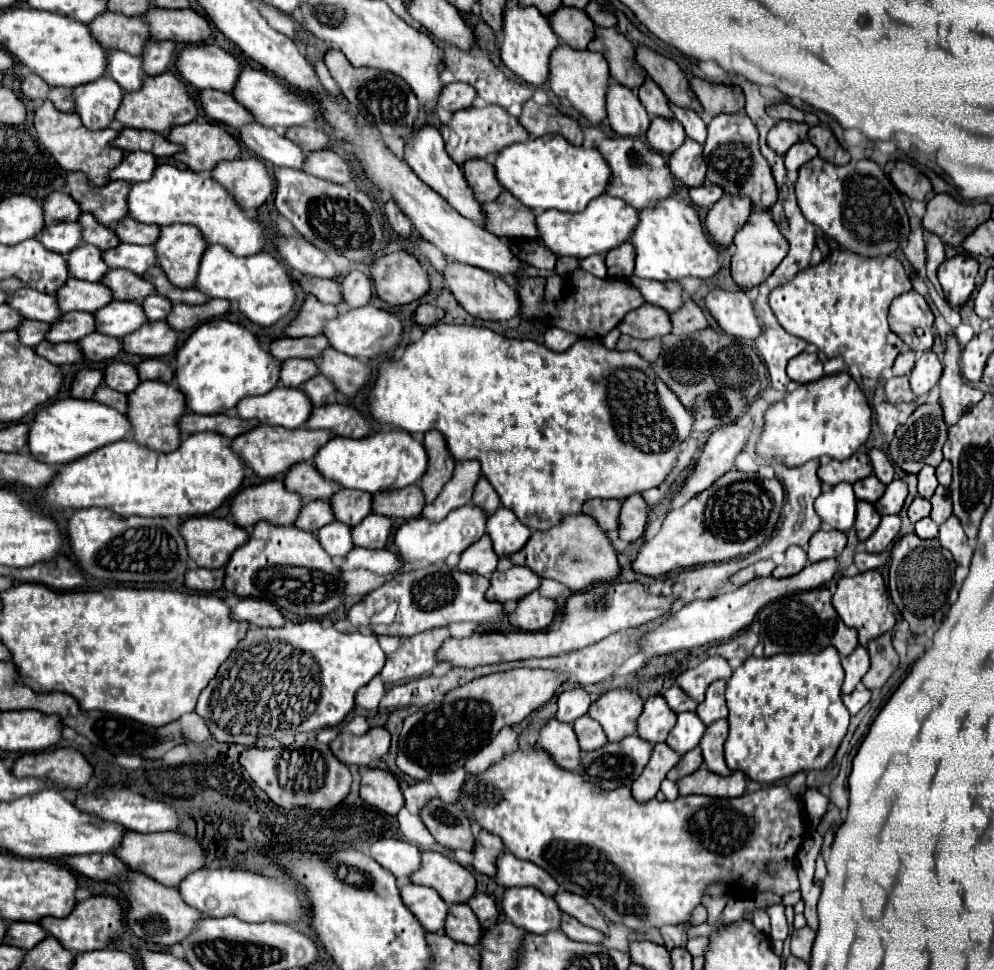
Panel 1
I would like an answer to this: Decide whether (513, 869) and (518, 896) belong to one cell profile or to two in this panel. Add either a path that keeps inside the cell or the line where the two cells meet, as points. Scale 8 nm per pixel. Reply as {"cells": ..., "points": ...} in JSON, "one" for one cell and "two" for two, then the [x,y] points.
{"cells":"two","points":[[505,887],[511,888],[514,886],[525,885],[533,886],[539,888],[546,896],[553,897]]}

